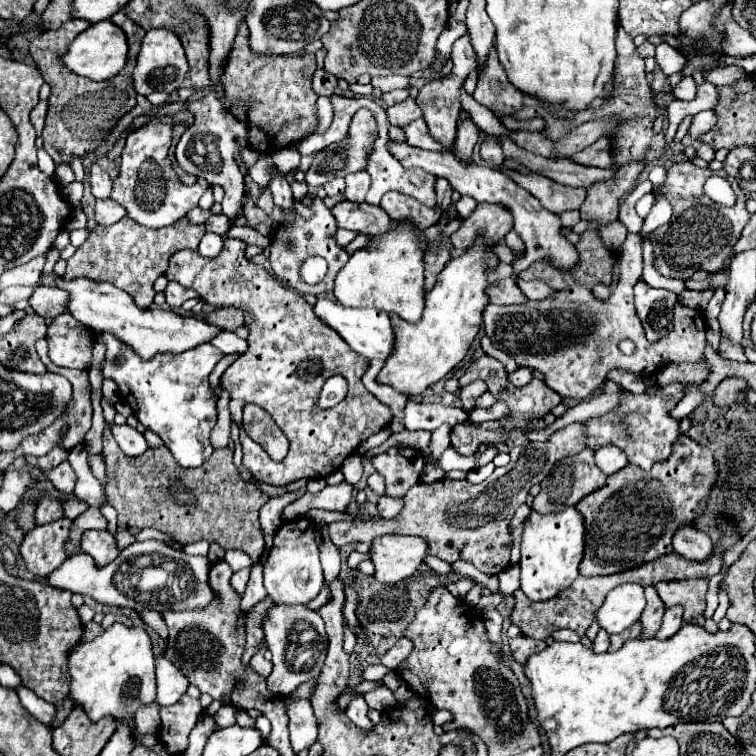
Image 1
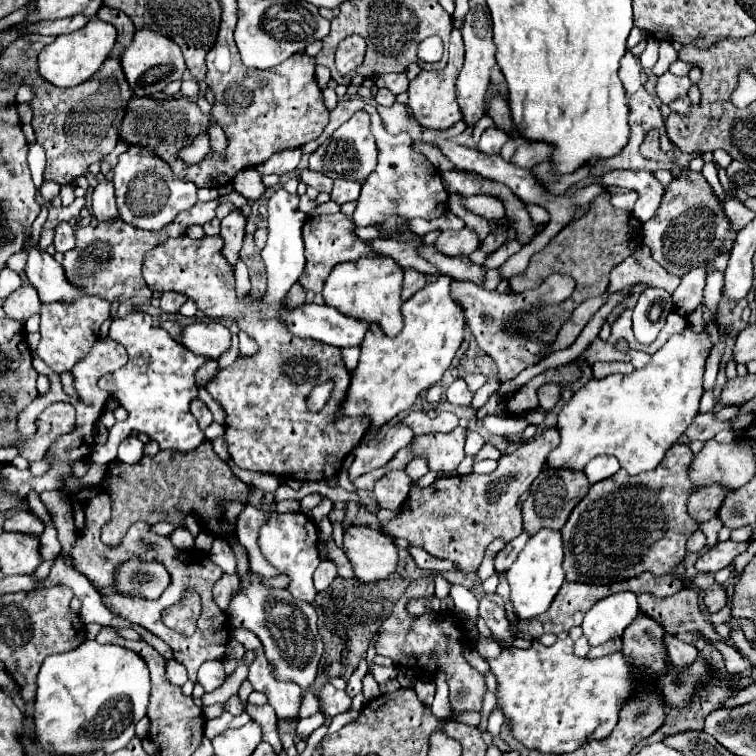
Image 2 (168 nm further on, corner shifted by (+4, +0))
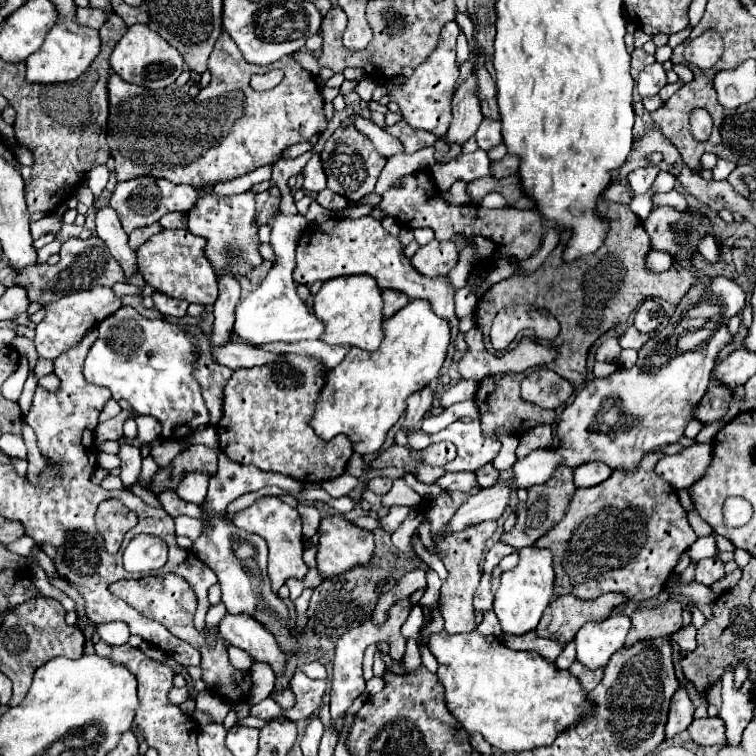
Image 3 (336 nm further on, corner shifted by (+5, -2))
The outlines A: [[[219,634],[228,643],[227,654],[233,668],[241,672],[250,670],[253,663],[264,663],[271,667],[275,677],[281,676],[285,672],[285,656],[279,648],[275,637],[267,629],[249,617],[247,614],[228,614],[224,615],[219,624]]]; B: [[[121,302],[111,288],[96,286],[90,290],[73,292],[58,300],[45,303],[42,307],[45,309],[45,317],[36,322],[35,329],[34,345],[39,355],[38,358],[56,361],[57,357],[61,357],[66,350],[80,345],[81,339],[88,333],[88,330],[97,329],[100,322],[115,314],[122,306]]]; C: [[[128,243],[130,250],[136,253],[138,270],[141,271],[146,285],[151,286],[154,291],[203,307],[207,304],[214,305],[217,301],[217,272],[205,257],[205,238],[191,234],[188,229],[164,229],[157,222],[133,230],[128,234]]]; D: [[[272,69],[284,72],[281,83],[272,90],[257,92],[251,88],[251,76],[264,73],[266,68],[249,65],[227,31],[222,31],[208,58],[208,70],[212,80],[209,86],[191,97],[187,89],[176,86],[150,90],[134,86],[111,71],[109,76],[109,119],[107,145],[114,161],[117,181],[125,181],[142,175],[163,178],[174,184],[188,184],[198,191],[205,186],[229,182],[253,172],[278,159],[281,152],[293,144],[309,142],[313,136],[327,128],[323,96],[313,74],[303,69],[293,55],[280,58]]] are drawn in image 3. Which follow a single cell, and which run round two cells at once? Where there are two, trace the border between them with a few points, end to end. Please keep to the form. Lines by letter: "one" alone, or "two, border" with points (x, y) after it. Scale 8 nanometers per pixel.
A: two, border (228, 645), (232, 644), (243, 649), (253, 662)
B: one
C: two, border (164, 229), (151, 236), (136, 252)
D: one

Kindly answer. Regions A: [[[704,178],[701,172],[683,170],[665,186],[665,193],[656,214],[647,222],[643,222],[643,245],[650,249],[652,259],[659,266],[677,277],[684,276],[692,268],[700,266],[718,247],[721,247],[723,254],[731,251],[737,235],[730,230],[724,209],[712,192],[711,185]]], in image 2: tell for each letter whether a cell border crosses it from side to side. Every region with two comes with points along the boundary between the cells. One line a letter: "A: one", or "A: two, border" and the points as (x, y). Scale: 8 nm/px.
A: one

